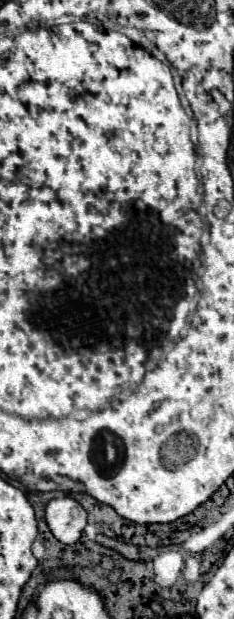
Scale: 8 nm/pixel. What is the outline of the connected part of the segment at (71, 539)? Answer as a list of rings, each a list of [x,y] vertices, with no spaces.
[[[70,497],[52,499],[46,505],[46,523],[52,535],[66,545],[78,543],[86,527],[86,511]]]

